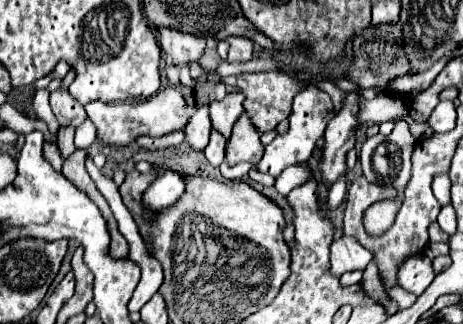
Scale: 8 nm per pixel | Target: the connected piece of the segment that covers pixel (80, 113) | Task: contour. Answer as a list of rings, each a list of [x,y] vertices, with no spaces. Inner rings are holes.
[[[51,92],[51,108],[53,114],[59,122],[59,126],[73,126],[79,128],[85,120],[87,120],[87,112],[81,104],[75,104],[75,100],[71,100],[69,92]]]

